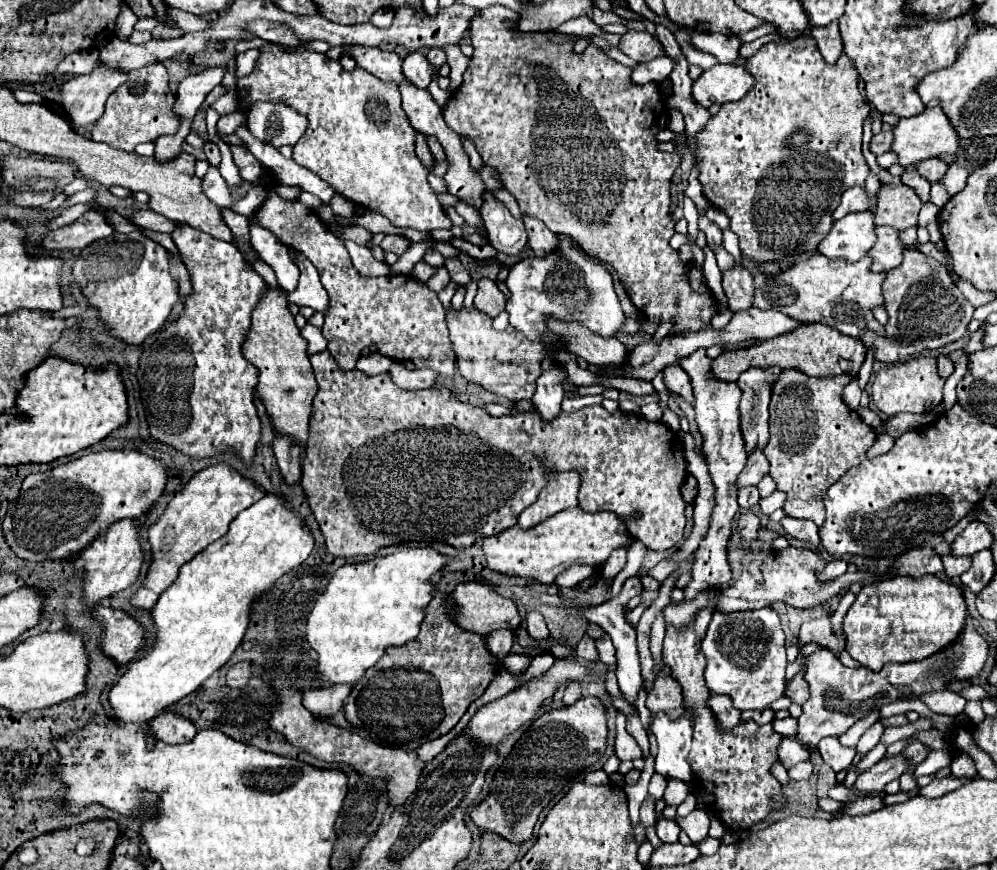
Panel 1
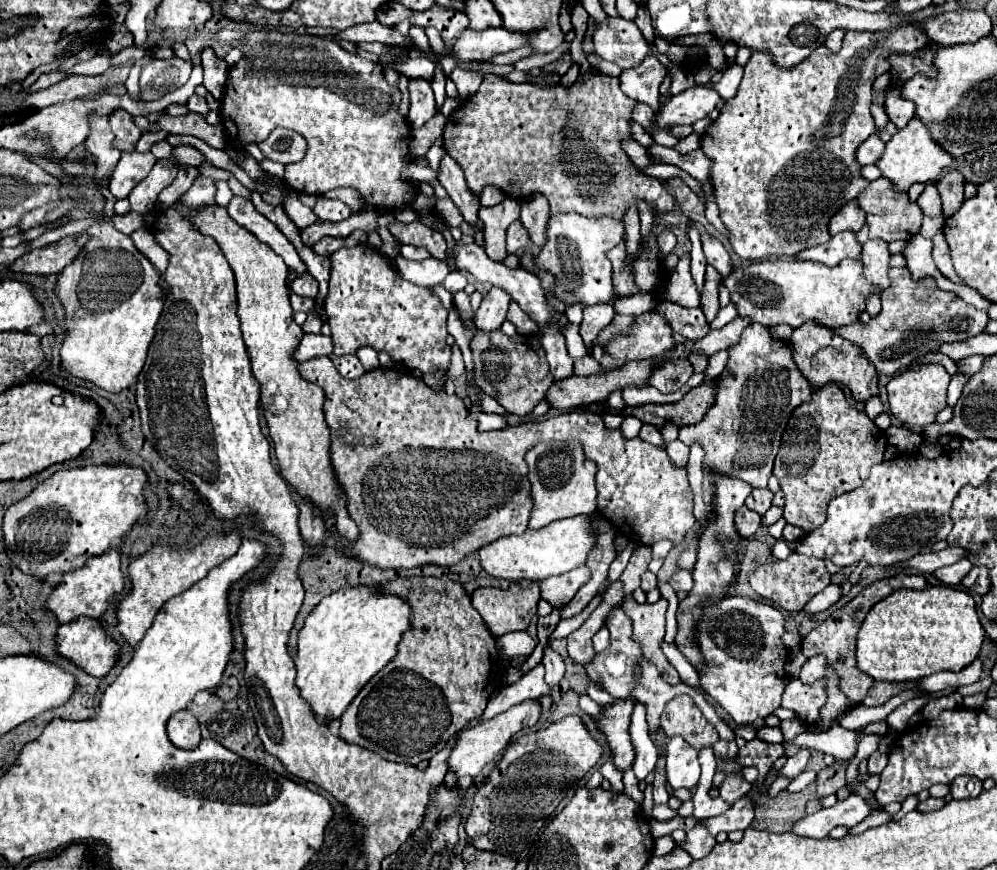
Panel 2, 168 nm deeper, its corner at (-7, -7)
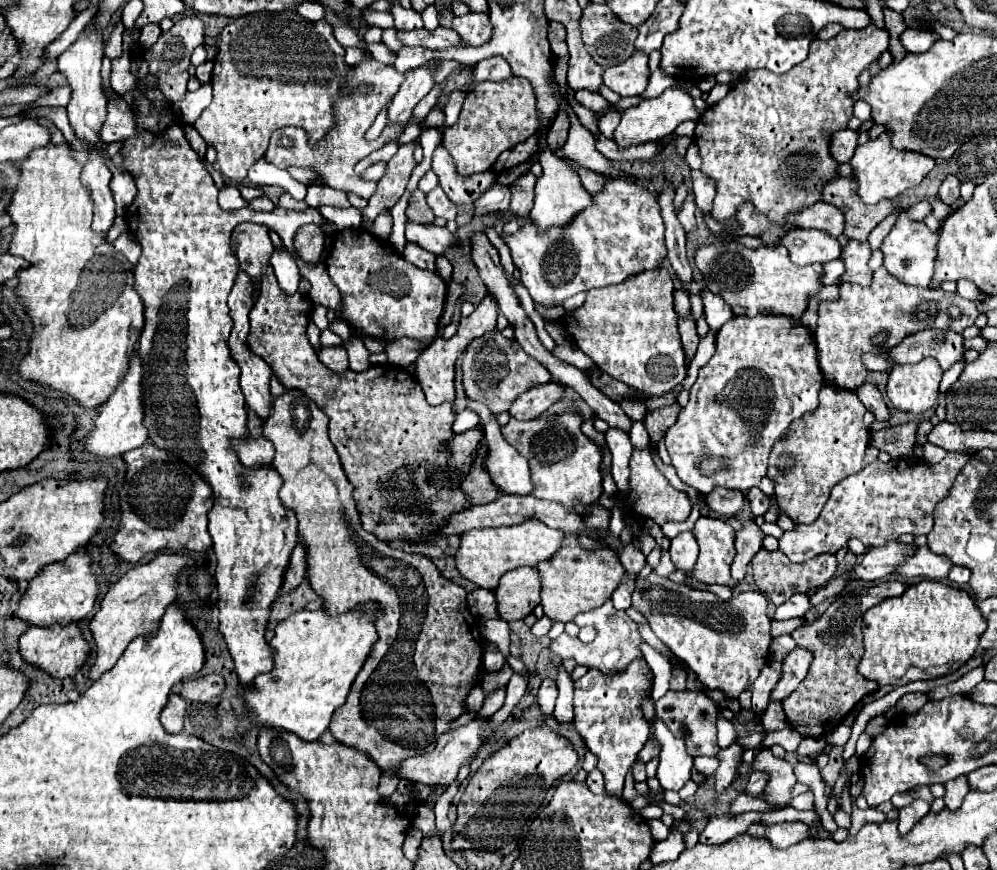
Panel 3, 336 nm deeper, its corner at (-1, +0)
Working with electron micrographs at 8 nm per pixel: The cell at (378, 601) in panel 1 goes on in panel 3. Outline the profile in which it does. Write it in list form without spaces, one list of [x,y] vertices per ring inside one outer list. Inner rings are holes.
[[[363,604],[355,612],[329,618],[323,608],[293,612],[275,628],[275,638],[269,642],[273,648],[275,670],[259,674],[253,688],[243,688],[247,720],[237,722],[239,736],[245,736],[253,726],[275,728],[293,732],[305,742],[315,742],[331,722],[333,712],[345,704],[349,688],[363,668],[377,632],[373,618],[377,616],[375,604]]]

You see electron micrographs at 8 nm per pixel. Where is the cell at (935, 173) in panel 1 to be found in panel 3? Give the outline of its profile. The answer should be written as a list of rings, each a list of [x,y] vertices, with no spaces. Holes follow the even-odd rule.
[[[947,176],[939,188],[939,198],[945,202],[945,204],[953,204],[955,200],[959,200],[959,180],[957,176]]]

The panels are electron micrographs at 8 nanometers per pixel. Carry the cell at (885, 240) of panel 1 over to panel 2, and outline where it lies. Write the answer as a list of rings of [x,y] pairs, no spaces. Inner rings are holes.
[[[869,239],[867,243],[863,243],[863,259],[861,263],[865,265],[865,277],[869,283],[885,289],[889,279],[889,259],[891,253],[887,249],[887,241],[883,239]]]

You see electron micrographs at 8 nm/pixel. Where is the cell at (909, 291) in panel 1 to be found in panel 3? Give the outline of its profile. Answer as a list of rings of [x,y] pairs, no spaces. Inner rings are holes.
[[[881,266],[873,272],[873,280],[867,288],[859,284],[841,284],[839,298],[819,306],[819,320],[815,330],[819,364],[823,374],[833,378],[839,388],[857,390],[867,376],[867,370],[861,364],[861,354],[885,354],[905,336],[925,328],[963,332],[965,328],[973,326],[979,314],[981,312],[977,306],[959,294],[913,288],[889,276]]]

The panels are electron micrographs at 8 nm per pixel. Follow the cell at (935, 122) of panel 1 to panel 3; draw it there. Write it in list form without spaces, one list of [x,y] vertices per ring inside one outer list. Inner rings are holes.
[[[883,132],[877,140],[867,142],[859,146],[851,158],[851,170],[855,172],[857,180],[857,194],[865,204],[877,204],[883,198],[897,198],[901,192],[905,192],[911,186],[917,186],[929,170],[935,166],[935,160],[917,152],[899,152],[891,146],[889,132]]]

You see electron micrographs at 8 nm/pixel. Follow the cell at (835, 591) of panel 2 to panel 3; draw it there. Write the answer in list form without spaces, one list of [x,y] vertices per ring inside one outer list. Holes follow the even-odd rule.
[[[797,594],[797,596],[791,596],[785,604],[777,606],[775,614],[773,614],[773,620],[789,620],[789,618],[801,618],[807,610],[809,610],[809,596],[807,594]]]

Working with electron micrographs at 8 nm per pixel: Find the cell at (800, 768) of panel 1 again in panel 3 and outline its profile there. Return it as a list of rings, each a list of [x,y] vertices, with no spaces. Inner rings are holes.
[[[761,750],[755,756],[755,762],[751,764],[751,770],[767,772],[769,780],[763,790],[765,802],[769,808],[787,808],[791,802],[791,790],[797,782],[793,774],[793,766],[771,754],[771,750]]]

